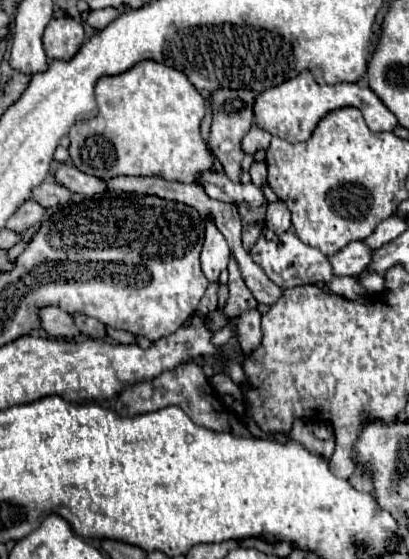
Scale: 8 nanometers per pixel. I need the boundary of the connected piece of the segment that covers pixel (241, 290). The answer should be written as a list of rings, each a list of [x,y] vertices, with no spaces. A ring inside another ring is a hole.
[[[234,257],[228,263],[228,271],[230,271],[230,279],[228,279],[230,297],[228,297],[226,305],[222,307],[222,313],[226,317],[238,317],[238,315],[242,315],[248,309],[256,309],[258,301],[254,299],[254,295],[246,287],[246,283],[244,283],[244,279],[240,275],[240,267],[238,267]]]

